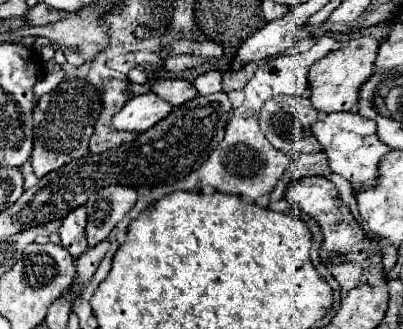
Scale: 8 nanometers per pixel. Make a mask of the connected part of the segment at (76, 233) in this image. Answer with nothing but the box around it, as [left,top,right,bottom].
[60,207,86,259]

